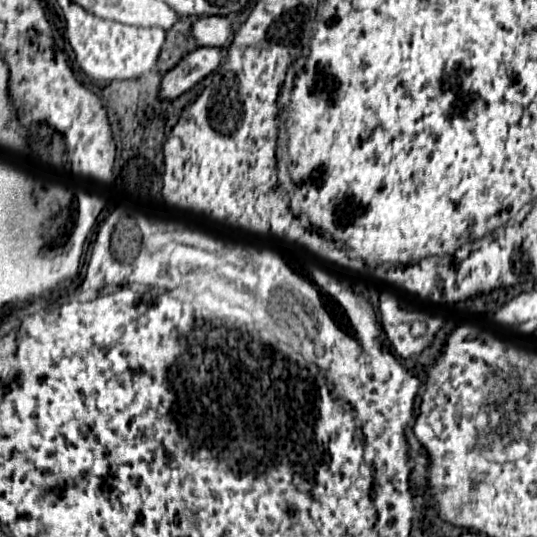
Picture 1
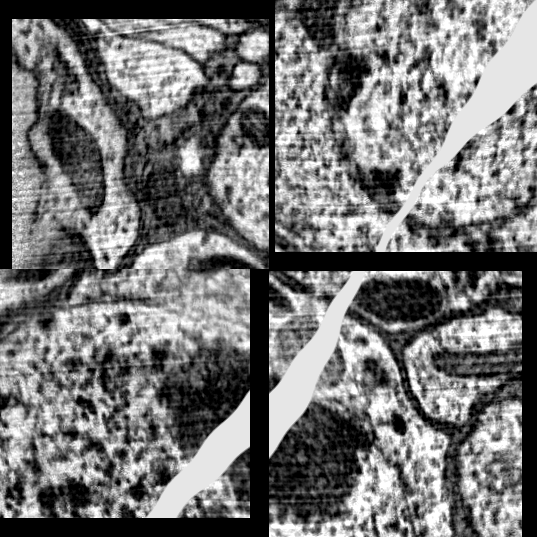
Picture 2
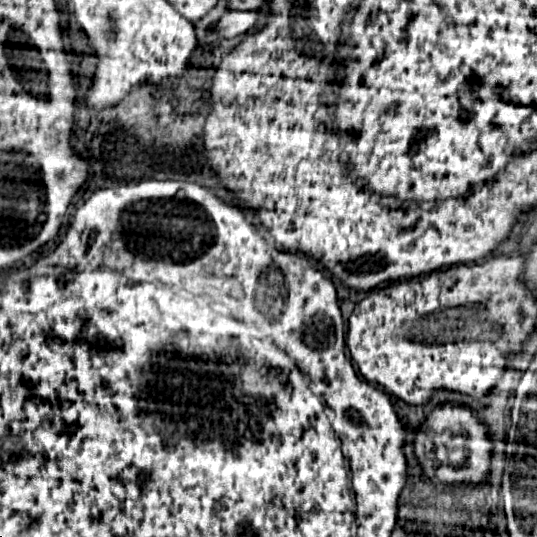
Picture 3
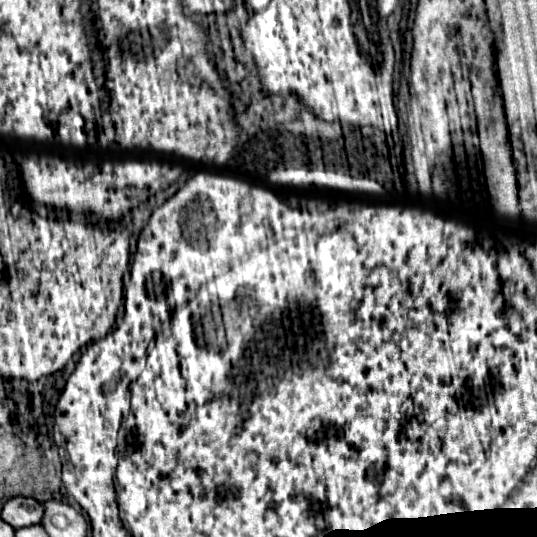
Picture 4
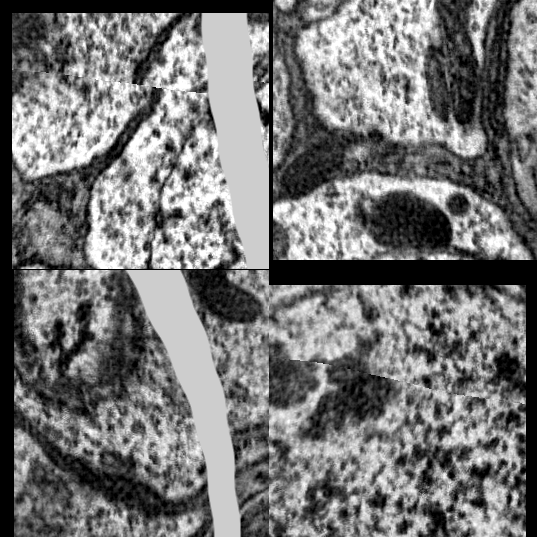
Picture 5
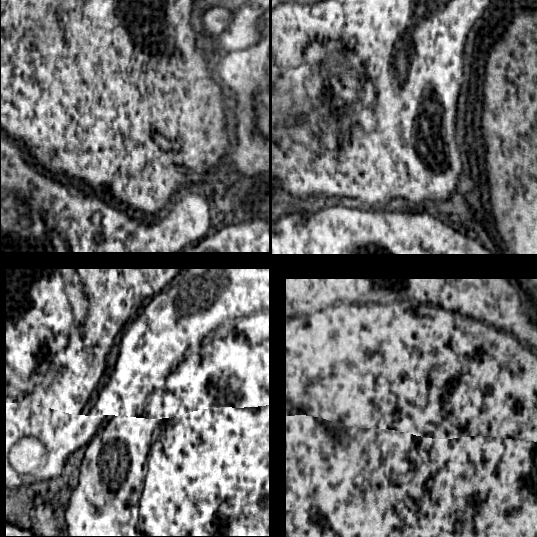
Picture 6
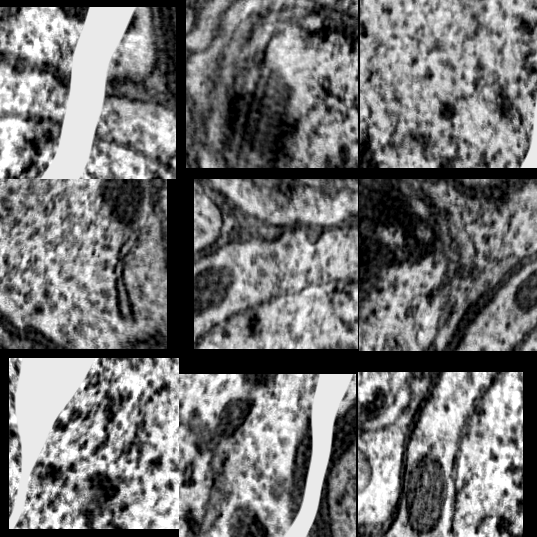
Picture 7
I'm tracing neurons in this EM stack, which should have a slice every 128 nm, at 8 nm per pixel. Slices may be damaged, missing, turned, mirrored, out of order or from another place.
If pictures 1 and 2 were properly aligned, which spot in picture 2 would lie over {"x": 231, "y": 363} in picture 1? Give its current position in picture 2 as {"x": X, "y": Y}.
{"x": 224, "y": 377}

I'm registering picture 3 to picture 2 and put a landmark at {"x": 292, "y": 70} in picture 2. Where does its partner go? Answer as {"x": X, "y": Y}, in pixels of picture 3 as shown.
{"x": 266, "y": 59}

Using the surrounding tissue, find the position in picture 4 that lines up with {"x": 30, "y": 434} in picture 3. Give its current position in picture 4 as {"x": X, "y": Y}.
{"x": 447, "y": 383}

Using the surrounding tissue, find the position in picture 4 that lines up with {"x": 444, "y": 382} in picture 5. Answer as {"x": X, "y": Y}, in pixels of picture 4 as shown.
{"x": 390, "y": 321}

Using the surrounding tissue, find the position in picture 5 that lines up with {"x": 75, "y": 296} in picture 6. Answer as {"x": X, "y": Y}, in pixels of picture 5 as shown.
{"x": 90, "y": 24}

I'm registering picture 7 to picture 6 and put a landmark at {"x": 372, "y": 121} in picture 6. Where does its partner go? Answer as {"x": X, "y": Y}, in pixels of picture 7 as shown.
{"x": 184, "y": 506}

